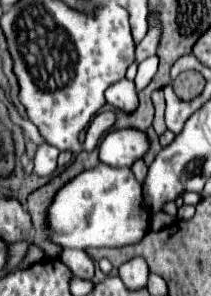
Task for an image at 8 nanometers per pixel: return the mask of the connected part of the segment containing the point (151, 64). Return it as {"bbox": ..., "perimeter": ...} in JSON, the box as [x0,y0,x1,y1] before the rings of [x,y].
{"bbox":[134,57,158,91],"perimeter":[[[148,57],[148,59],[144,59],[144,61],[138,65],[138,77],[136,77],[136,81],[134,81],[138,91],[142,91],[142,89],[152,81],[156,69],[158,69],[158,57]]]}

